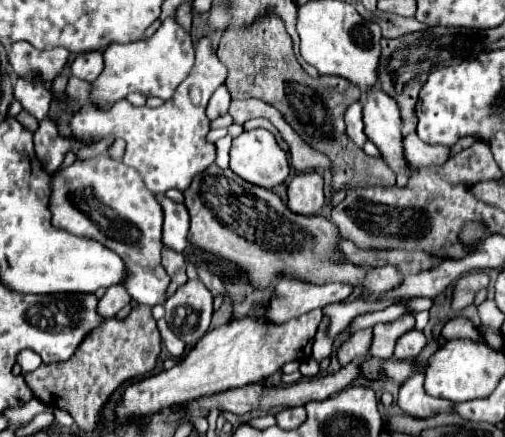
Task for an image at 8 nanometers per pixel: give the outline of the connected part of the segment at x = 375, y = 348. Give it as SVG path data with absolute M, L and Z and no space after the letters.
M405 314L405 318L399 318L397 322L387 322L387 324L375 324L373 326L373 340L369 348L369 356L375 358L391 358L393 348L399 336L409 332L415 326L415 318L411 314Z

